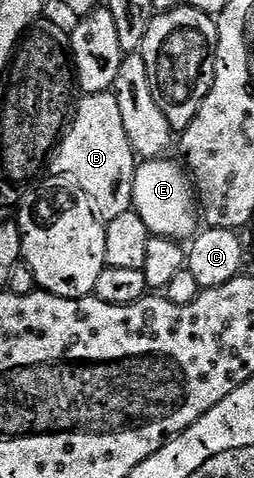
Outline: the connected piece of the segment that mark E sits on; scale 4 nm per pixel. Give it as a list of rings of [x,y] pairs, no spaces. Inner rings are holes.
[[[147,159],[139,163],[133,182],[133,209],[144,220],[151,235],[186,242],[193,239],[200,228],[200,214],[195,204],[196,191],[185,169],[170,160]]]

